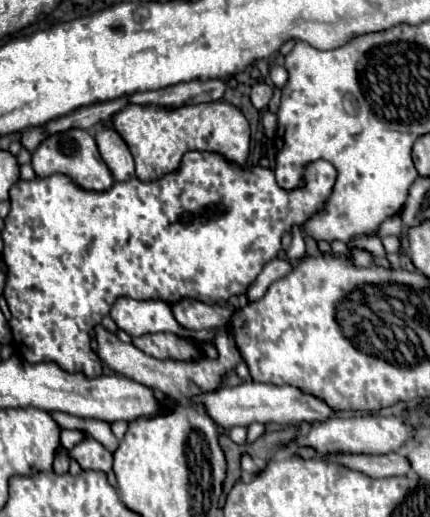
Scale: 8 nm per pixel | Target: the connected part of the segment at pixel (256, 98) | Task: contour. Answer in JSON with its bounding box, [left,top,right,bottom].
[250,81,273,110]

